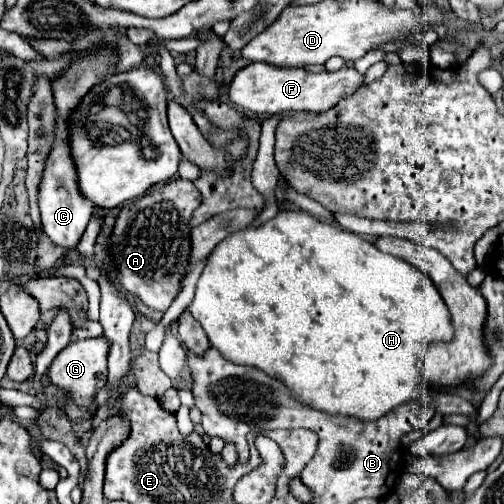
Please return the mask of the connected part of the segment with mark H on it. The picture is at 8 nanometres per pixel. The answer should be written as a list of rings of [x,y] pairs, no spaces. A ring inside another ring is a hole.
[[[283,210],[273,220],[265,222],[257,228],[247,226],[243,230],[237,230],[227,240],[217,244],[217,248],[213,248],[213,252],[207,256],[205,268],[203,268],[197,288],[195,288],[195,298],[189,304],[189,312],[207,332],[211,346],[215,346],[227,360],[233,360],[235,364],[257,366],[263,372],[269,372],[269,376],[277,376],[279,380],[289,384],[289,388],[295,390],[295,396],[301,402],[305,402],[313,408],[321,408],[323,412],[329,412],[329,414],[337,412],[337,414],[357,416],[357,418],[365,418],[365,420],[381,418],[383,414],[391,412],[395,406],[399,406],[403,402],[423,398],[425,382],[421,382],[419,372],[417,372],[417,356],[425,350],[425,346],[429,342],[451,340],[451,336],[453,336],[449,310],[447,310],[443,298],[439,296],[435,284],[429,280],[429,276],[425,276],[417,268],[413,268],[409,262],[381,252],[375,244],[371,244],[363,236],[341,230],[335,224],[317,220],[309,212],[303,212],[303,210],[299,210],[299,212],[297,210]]]

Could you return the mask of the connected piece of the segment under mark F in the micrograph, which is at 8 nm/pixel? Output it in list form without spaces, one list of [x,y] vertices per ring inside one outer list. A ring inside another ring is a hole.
[[[249,64],[241,68],[231,84],[229,84],[229,100],[253,114],[277,114],[285,110],[305,110],[305,112],[325,112],[333,108],[341,96],[353,94],[359,84],[363,82],[363,76],[355,68],[341,68],[337,72],[311,72],[305,68],[273,68],[271,64]]]

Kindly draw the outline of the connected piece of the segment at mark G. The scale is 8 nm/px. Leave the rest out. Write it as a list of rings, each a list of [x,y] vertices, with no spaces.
[[[107,336],[87,338],[87,340],[73,340],[53,360],[53,364],[49,368],[49,380],[53,384],[57,384],[59,388],[63,388],[63,392],[67,392],[75,400],[75,404],[79,408],[95,412],[97,406],[93,404],[93,396],[105,386],[105,380],[107,380],[105,372],[107,372],[109,348],[111,348],[111,342],[109,342]]]

